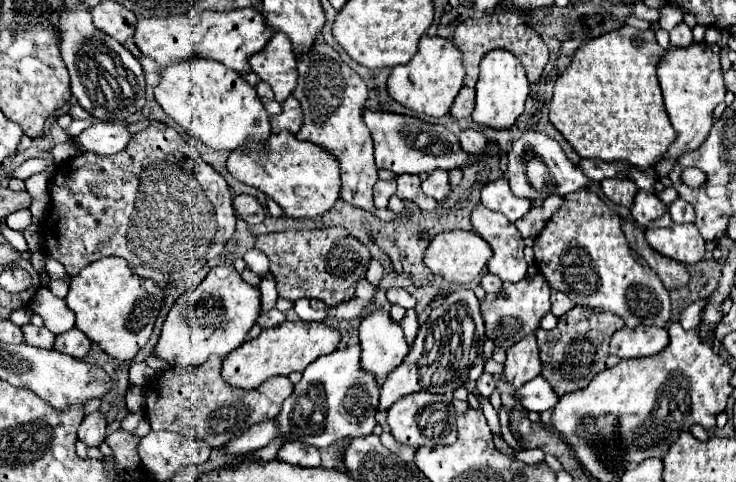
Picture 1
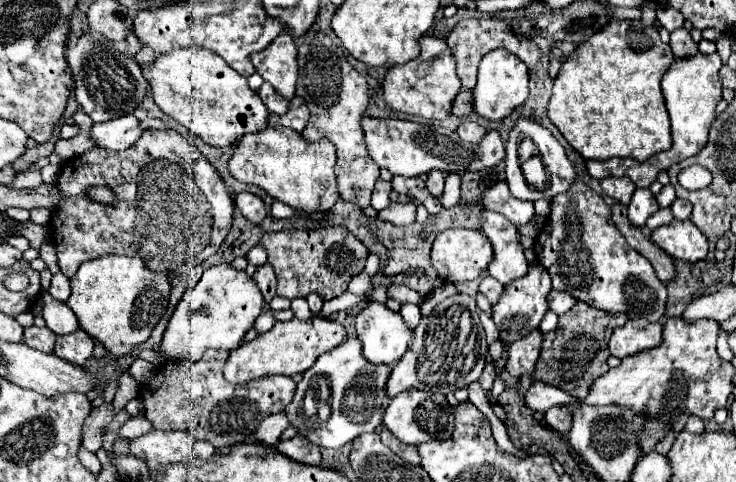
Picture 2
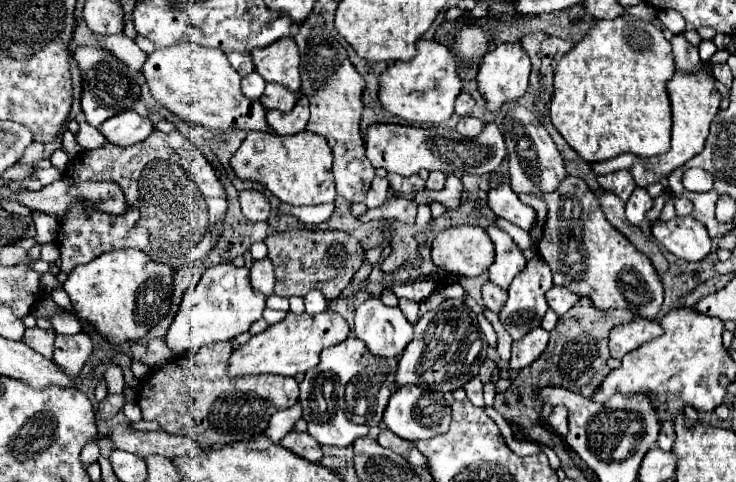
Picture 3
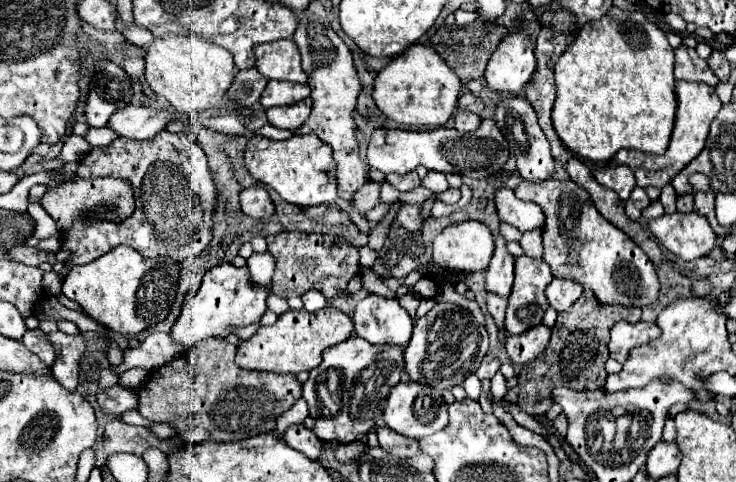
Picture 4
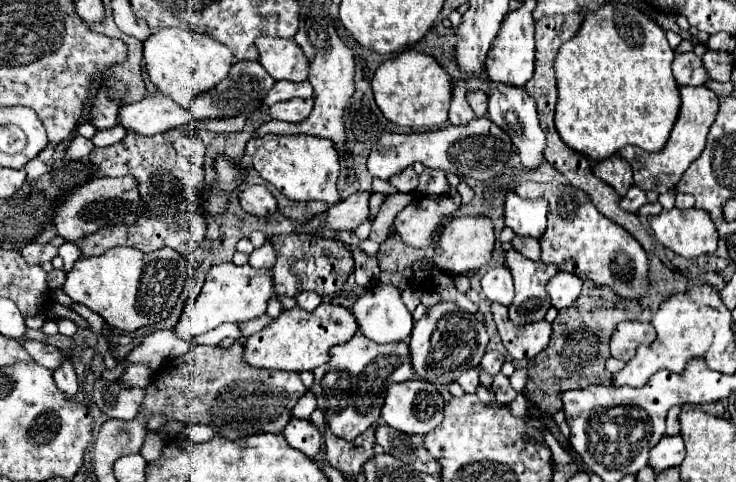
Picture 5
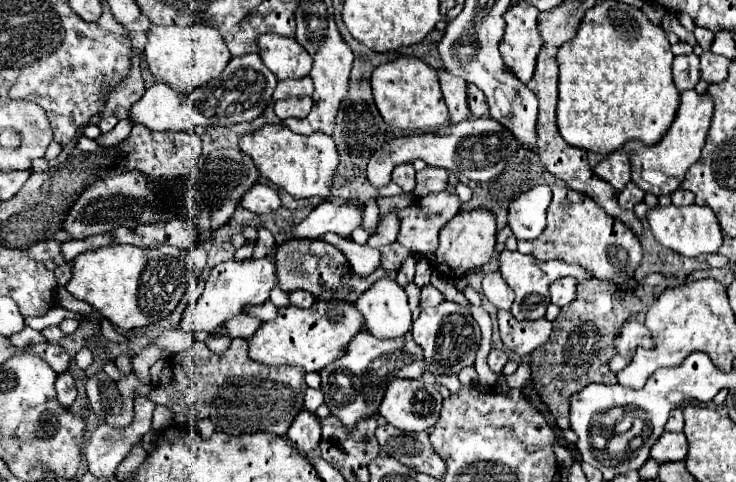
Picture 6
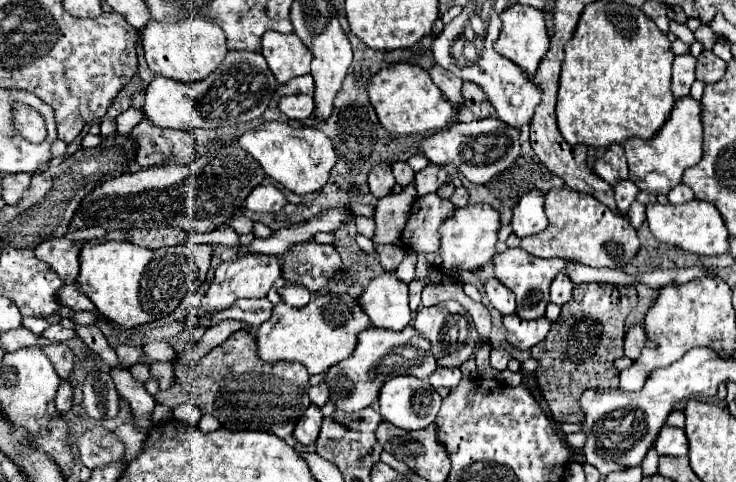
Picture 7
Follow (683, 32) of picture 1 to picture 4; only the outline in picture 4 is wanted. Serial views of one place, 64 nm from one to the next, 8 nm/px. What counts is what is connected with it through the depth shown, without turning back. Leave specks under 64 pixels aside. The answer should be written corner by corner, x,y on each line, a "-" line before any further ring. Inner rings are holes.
680,44
674,50
676,56
676,66
674,66
674,76
678,80
688,80
688,82
706,82
710,86
718,86
718,78
710,70
708,62
702,60
694,48
688,48

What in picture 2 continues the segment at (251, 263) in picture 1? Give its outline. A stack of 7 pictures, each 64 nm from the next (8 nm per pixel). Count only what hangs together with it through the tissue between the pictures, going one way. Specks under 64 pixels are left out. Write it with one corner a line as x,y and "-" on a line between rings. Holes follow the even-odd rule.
254,246
254,248
246,254
246,258
248,258
248,262
250,262
250,264
254,264
256,268
266,264
266,252
264,252
260,246

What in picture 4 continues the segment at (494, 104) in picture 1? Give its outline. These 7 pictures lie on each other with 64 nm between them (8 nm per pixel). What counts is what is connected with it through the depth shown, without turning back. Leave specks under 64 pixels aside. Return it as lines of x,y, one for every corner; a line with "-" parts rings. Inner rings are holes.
512,30
492,52
484,70
484,80
490,90
516,96
530,80
534,68
536,58
532,42
524,32

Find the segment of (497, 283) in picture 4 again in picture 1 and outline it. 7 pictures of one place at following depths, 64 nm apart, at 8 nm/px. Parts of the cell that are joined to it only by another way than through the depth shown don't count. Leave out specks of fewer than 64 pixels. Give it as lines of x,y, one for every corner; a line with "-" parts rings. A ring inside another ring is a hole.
476,204
476,208
470,214
470,220
472,232
482,236
494,252
488,260
488,272
508,282
522,280
528,274
528,264
522,256
524,242
516,226
506,216
500,216
484,208
482,204

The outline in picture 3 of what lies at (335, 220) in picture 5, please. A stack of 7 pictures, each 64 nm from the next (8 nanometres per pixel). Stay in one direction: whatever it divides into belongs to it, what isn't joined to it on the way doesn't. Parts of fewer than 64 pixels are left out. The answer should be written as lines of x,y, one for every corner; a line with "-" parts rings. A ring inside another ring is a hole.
378,178
372,182
372,188
368,190
366,196
366,206
368,208
380,208
386,200
388,200
388,180
386,178

